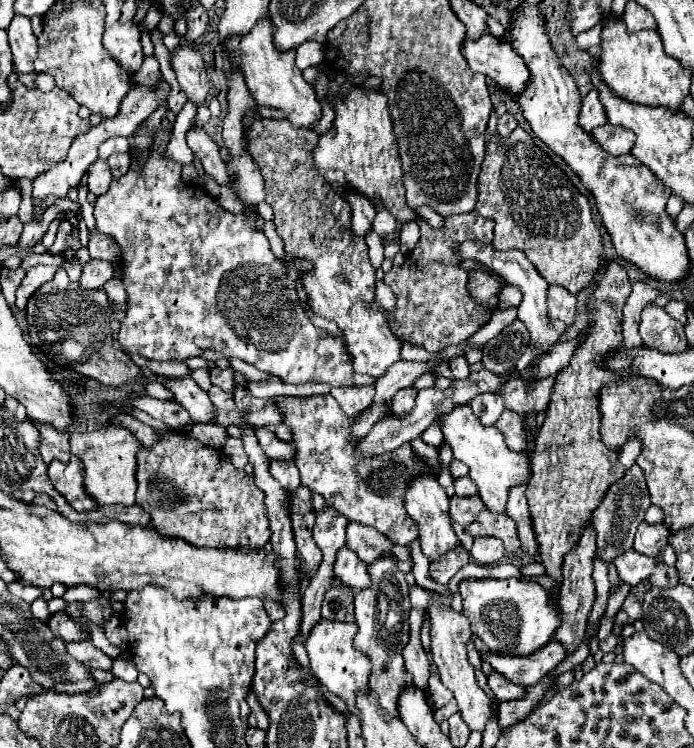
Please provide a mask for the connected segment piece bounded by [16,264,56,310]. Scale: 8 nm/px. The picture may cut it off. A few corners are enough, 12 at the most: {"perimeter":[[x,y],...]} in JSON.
{"perimeter":[[34,266],[16,290],[18,310],[26,308],[28,298],[48,282],[56,266]]}

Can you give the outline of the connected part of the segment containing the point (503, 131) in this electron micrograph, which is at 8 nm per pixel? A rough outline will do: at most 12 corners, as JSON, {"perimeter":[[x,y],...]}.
{"perimeter":[[512,114],[498,118],[498,134],[508,138],[516,128],[516,120]]}

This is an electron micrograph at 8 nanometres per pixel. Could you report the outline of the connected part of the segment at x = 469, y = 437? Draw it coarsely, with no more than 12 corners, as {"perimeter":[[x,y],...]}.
{"perimeter":[[468,404],[438,416],[444,444],[492,512],[530,478],[522,452]]}

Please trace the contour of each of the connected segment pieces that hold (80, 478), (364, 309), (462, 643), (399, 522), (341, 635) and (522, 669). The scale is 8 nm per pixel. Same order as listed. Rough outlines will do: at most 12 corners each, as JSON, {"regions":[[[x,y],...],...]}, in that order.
{"regions":[[[78,456],[48,464],[52,486],[76,512],[96,510]],[[254,120],[286,252],[314,268],[310,308],[338,324],[354,370],[380,378],[402,342],[374,306],[351,208],[318,174],[318,134]],[[434,600],[432,660],[470,730],[492,706],[476,684],[466,644],[470,622]],[[330,394],[276,396],[302,486],[350,522],[408,546],[410,444],[350,466],[348,418]],[[320,618],[304,642],[320,684],[358,716],[370,658],[356,624]],[[550,640],[526,656],[478,650],[496,672],[520,686],[532,686],[564,658],[564,646]]]}

